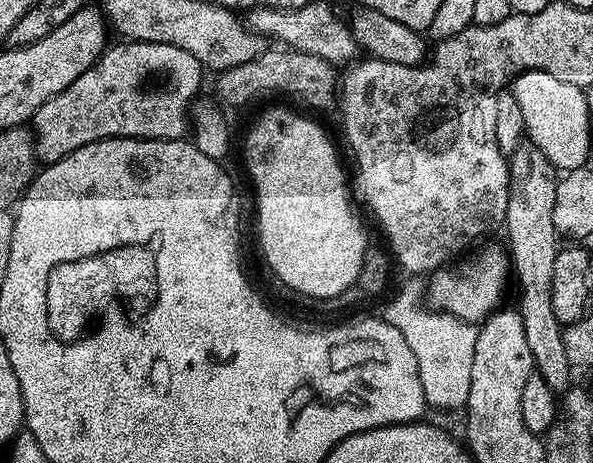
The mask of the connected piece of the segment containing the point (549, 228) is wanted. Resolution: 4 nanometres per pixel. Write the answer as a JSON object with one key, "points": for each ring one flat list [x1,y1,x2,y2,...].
{"points":[[525,140,517,145,515,152,508,157,509,163,509,199,507,200,507,216,504,233,509,233,511,270,515,275,515,286,521,289,521,306,519,313,523,320,523,332,527,332,527,345,531,348,531,356,536,373,547,380,547,384,555,392,564,392,571,386,569,373,571,367,567,360,567,352,563,352,563,324,555,320,555,308,551,308,551,279,555,269,555,256,559,249,559,235,555,228,555,192,559,181,559,171,539,152,532,142]]}

